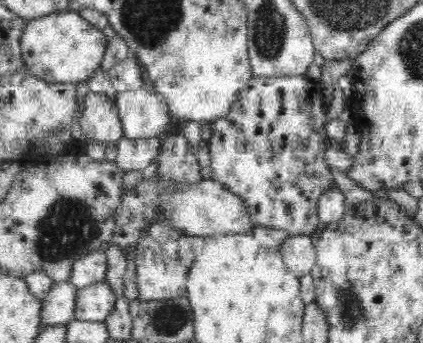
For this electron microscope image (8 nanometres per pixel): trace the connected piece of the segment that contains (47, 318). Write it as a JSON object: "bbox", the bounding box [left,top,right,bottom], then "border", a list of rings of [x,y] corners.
{"bbox":[40,281,78,327],"border":[[[70,281],[53,283],[42,300],[40,327],[66,324],[74,319],[74,308],[78,289]]]}

